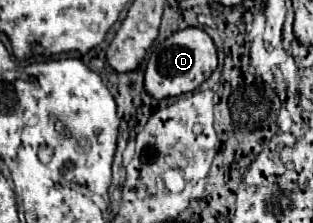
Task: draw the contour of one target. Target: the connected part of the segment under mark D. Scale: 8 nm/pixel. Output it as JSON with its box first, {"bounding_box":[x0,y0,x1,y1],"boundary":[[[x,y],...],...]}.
{"bounding_box":[144,28,218,98],"boundary":[[[184,28],[174,32],[170,38],[166,38],[162,44],[158,44],[148,60],[144,84],[146,90],[154,98],[168,98],[168,96],[180,96],[186,92],[196,90],[218,66],[218,54],[212,38],[202,28]]]}

